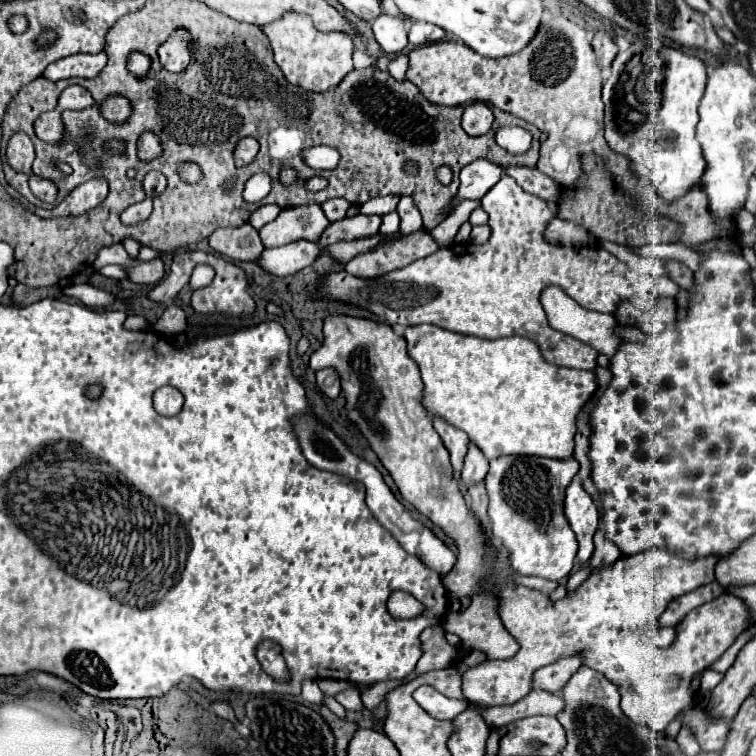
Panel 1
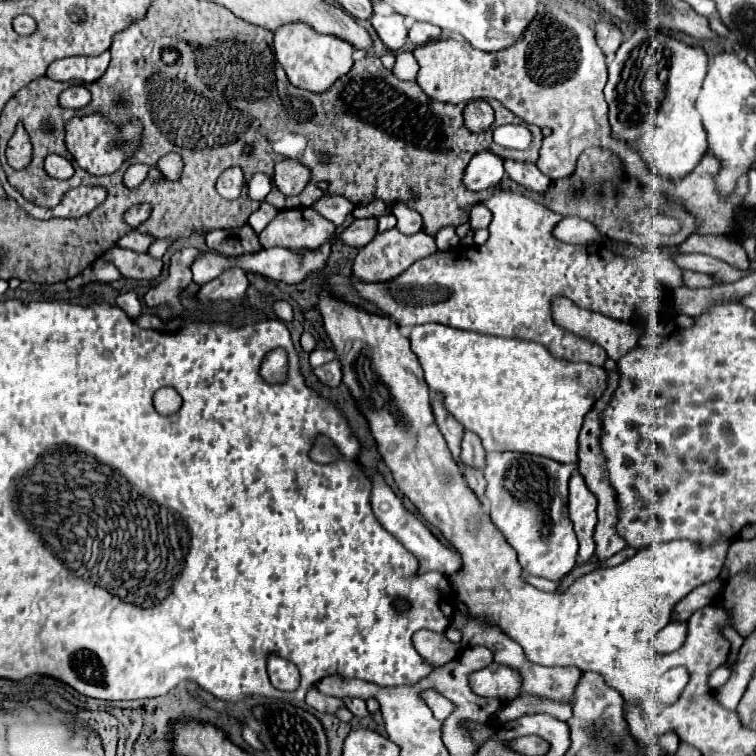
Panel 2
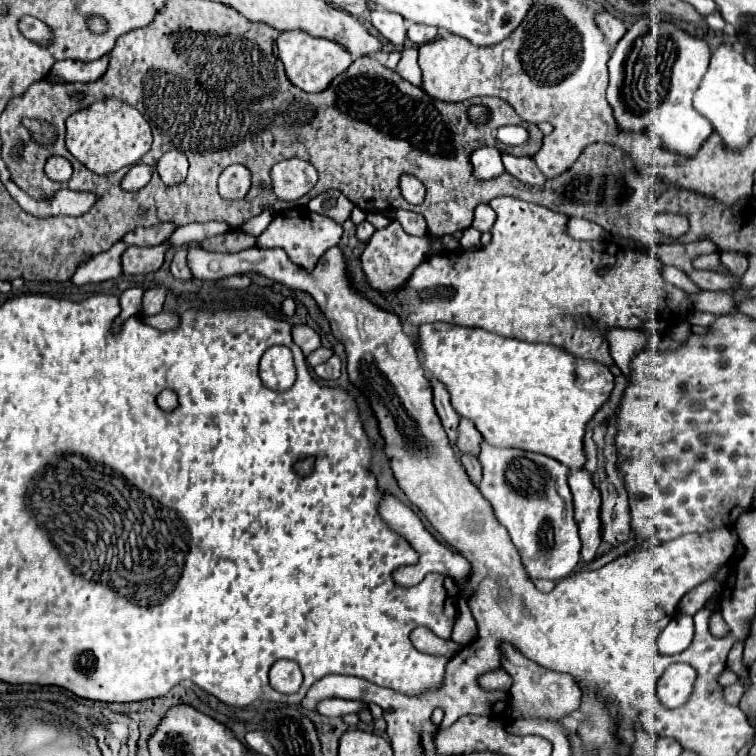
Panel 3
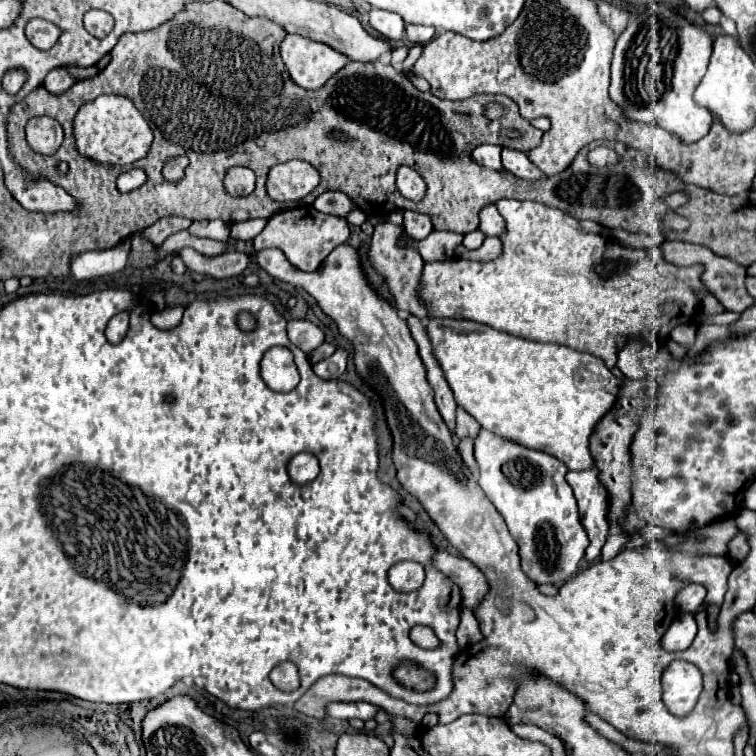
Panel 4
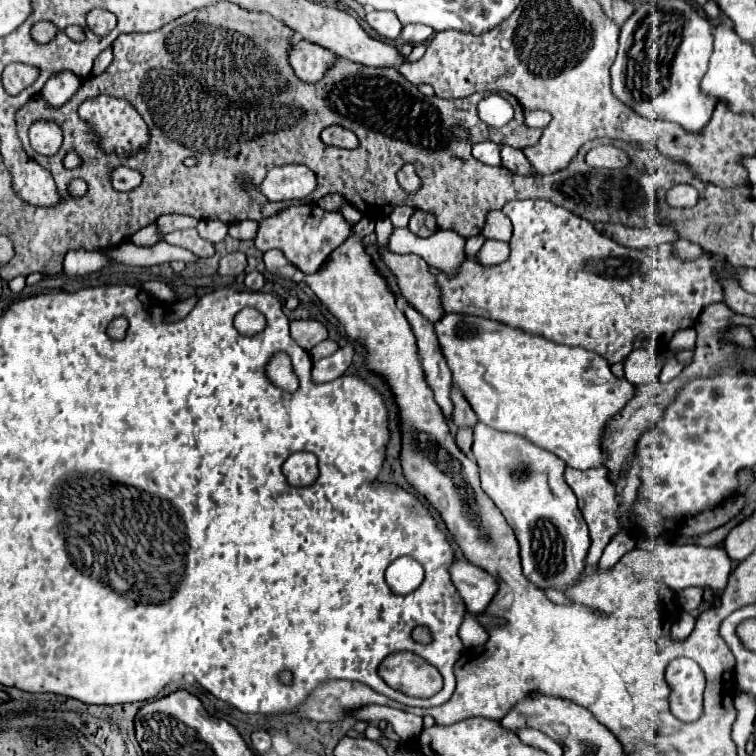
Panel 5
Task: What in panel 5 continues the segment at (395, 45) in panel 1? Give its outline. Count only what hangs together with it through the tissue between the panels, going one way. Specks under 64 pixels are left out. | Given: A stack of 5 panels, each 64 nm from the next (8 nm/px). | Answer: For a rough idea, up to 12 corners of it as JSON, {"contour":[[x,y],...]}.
{"contour":[[368,12],[366,22],[384,38],[400,36],[402,24],[392,12]]}

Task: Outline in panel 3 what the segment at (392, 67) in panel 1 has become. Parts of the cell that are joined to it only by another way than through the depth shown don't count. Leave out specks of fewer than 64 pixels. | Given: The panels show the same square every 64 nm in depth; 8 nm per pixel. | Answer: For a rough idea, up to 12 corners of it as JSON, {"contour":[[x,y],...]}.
{"contour":[[418,48],[404,50],[398,74],[422,88]]}

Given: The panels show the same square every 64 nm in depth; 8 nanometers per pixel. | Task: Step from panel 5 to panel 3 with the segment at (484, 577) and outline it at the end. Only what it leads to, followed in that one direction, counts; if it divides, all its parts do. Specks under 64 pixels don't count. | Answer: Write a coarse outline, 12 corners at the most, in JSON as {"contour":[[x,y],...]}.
{"contour":[[392,494],[380,514],[418,552],[398,568],[398,586],[416,586],[428,572],[468,582],[471,564],[442,546],[422,520]]}

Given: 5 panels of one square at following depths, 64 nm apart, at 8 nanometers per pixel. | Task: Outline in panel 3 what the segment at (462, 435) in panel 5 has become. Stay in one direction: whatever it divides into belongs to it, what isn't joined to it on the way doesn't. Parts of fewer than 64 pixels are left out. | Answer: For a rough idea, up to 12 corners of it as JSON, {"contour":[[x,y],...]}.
{"contour":[[460,454],[468,476],[474,484],[482,480],[482,466],[472,454]]}

